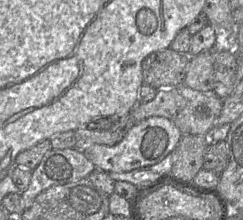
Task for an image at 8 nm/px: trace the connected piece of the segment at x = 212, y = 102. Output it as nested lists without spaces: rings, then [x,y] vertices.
[[[184,84],[157,89],[155,97],[146,103],[137,104],[130,112],[135,122],[151,116],[162,116],[171,120],[183,135],[205,135],[213,127],[222,109],[222,99],[214,92],[201,92]]]

